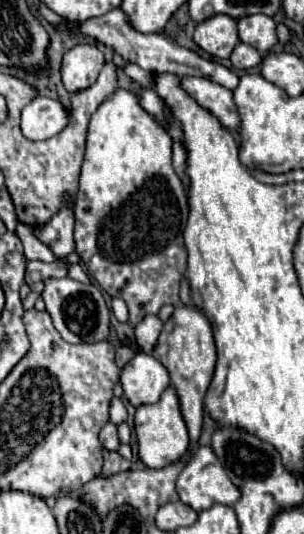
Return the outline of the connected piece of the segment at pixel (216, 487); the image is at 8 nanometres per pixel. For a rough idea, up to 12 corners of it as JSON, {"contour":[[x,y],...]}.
{"contour":[[199,445],[177,477],[179,499],[197,513],[233,505],[231,483],[209,445]]}

